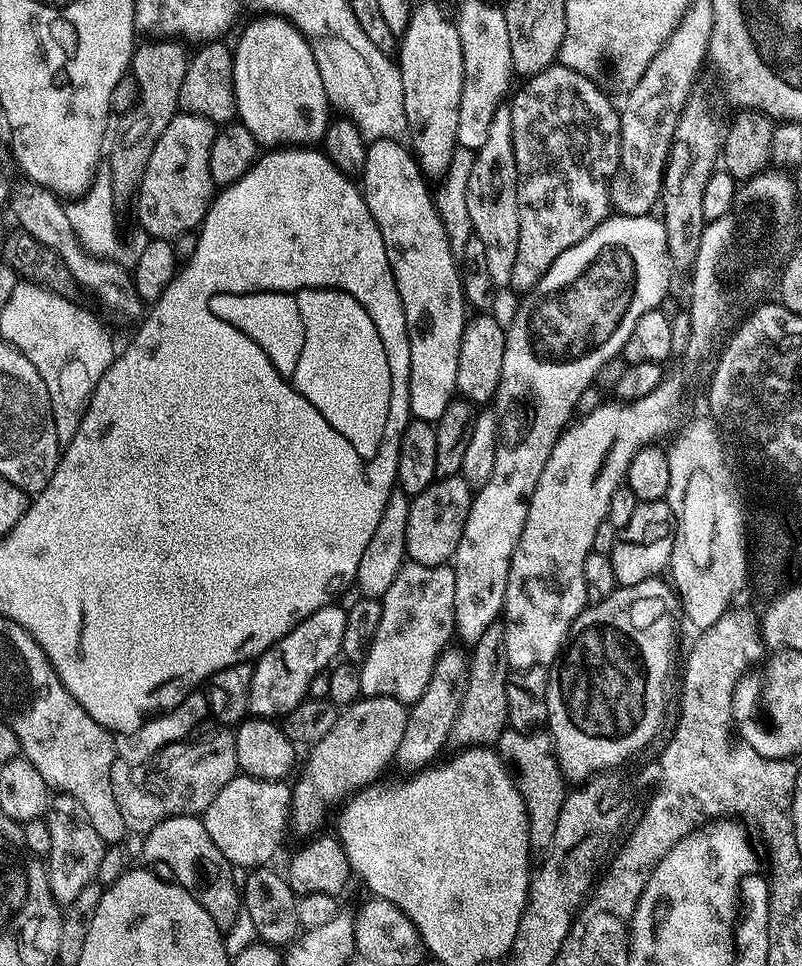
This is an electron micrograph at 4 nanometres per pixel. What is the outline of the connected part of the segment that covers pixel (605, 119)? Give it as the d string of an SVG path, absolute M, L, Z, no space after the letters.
M559 62L553 64L551 68L527 77L521 84L524 85L520 89L517 87L511 93L510 103L507 107L510 110L514 162L518 166L518 178L516 179L516 185L518 186L518 254L514 257L514 274L512 275L511 287L513 289L517 288L517 293L523 294L536 285L538 278L542 278L542 274L546 274L546 270L550 270L554 258L558 258L558 254L562 254L562 250L570 250L570 246L582 242L582 238L586 238L586 234L590 234L590 230L594 230L594 226L598 226L608 219L610 215L608 185L612 176L620 169L620 113L617 105L612 105L613 97L601 85L595 84L593 80L578 74L574 70L565 68Z

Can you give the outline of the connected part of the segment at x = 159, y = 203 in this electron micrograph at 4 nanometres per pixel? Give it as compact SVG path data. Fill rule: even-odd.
M180 112L162 130L162 138L158 138L158 146L154 146L154 154L150 154L150 163L146 166L146 174L142 174L140 190L136 193L134 209L140 224L153 240L175 241L182 234L199 229L204 223L204 216L212 205L216 185L210 178L210 146L214 142L218 128L206 118L192 116L188 112Z

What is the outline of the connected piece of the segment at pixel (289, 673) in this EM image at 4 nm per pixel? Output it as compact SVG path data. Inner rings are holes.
M333 602L314 610L310 618L298 622L290 634L271 644L255 661L250 682L248 710L256 718L283 718L305 700L314 674L325 671L341 655L346 612Z

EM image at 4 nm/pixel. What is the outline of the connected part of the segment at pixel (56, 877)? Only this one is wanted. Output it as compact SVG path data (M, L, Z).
M53 795L48 801L46 819L50 826L50 854L46 858L50 890L57 904L67 906L87 884L96 880L106 845L90 818L86 818L86 810L82 810L78 798Z

